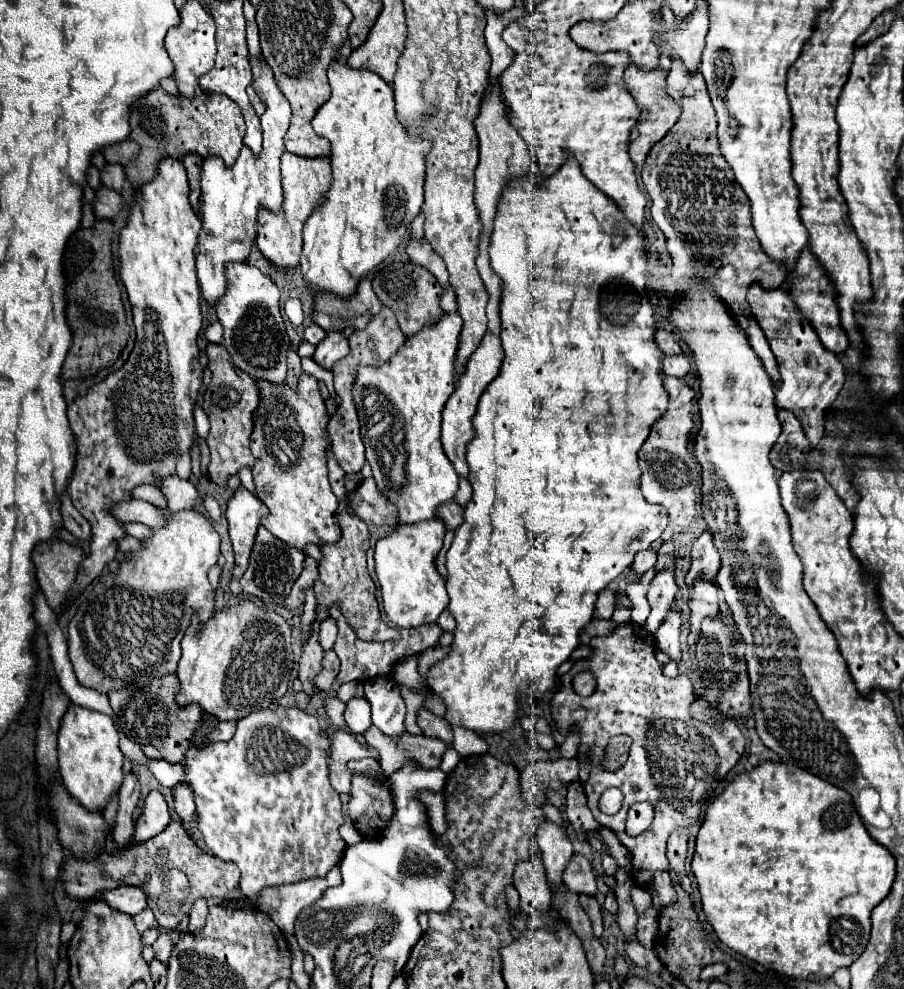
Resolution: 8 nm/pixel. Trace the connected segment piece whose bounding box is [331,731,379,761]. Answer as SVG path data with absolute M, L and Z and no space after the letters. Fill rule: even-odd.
M337 731L331 737L331 761L351 761L351 759L359 756L379 759L379 753L375 748L349 745L349 733L345 733L345 731Z

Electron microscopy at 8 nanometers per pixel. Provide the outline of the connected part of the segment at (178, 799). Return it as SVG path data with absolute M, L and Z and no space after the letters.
M175 785L173 789L173 797L175 797L175 811L183 821L185 831L191 835L191 823L195 819L195 803L193 803L193 791L187 785Z

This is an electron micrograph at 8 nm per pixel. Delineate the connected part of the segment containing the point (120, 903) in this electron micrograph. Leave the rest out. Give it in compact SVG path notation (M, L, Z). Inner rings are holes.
M121 885L111 891L101 891L97 893L97 897L105 897L105 901L109 901L111 907L129 915L137 915L147 907L147 897L143 889L129 887L129 885Z

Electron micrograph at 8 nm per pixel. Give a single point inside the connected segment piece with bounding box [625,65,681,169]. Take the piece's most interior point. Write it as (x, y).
(648, 89)

